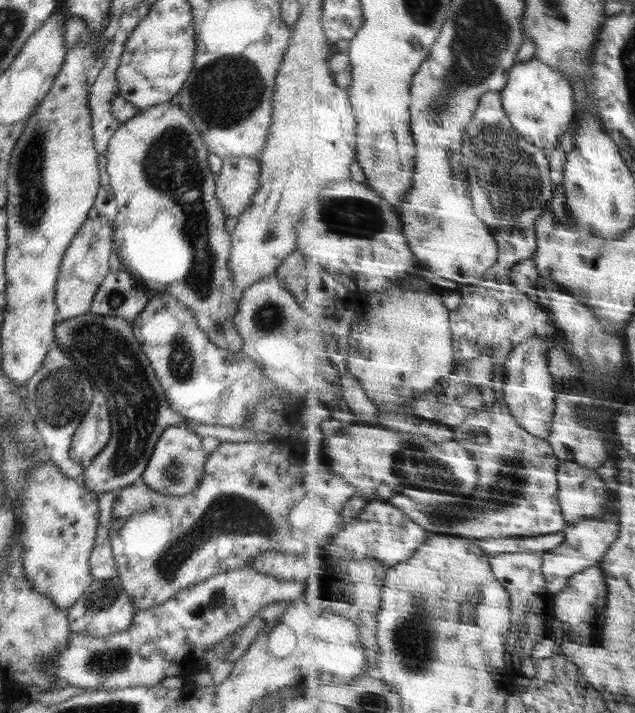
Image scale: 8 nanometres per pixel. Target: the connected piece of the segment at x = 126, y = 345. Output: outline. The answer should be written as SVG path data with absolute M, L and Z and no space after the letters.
M88 312L68 320L59 319L55 326L55 340L56 344L84 368L94 384L94 389L102 392L108 401L111 437L109 443L96 455L92 464L84 470L82 484L94 493L106 493L139 483L155 444L165 428L174 425L182 425L188 429L191 427L185 424L186 418L170 408L154 369L150 366L150 361L134 336L132 322L127 322L117 316L100 316Z

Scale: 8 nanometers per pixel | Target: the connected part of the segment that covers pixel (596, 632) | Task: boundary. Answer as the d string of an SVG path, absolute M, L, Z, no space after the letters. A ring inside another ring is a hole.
M601 563L579 572L569 582L569 588L555 595L553 615L569 624L573 642L589 649L596 646L604 637L607 623L609 588Z

